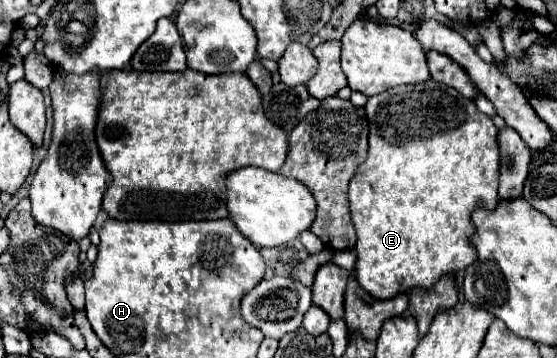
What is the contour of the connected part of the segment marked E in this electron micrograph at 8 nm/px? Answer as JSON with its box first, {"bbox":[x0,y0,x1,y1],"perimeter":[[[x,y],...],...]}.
{"bbox":[348,79,500,299],"perimeter":[[[432,79],[426,83],[420,83],[420,85],[394,87],[380,95],[374,95],[368,99],[364,109],[366,109],[366,117],[370,123],[368,157],[362,165],[358,165],[358,171],[354,173],[354,177],[350,181],[350,191],[348,191],[350,215],[352,215],[352,223],[354,223],[356,237],[358,237],[356,239],[358,259],[354,265],[354,277],[362,285],[362,289],[366,289],[370,295],[374,295],[374,299],[392,299],[394,295],[406,293],[414,287],[430,291],[442,277],[456,277],[462,269],[466,269],[476,259],[476,251],[470,245],[470,235],[474,233],[470,215],[478,201],[482,201],[486,205],[486,209],[494,209],[498,203],[498,165],[500,165],[500,153],[498,153],[498,145],[496,145],[498,129],[494,127],[494,123],[488,115],[484,115],[476,109],[472,99],[466,99],[456,89],[440,85]]]}

